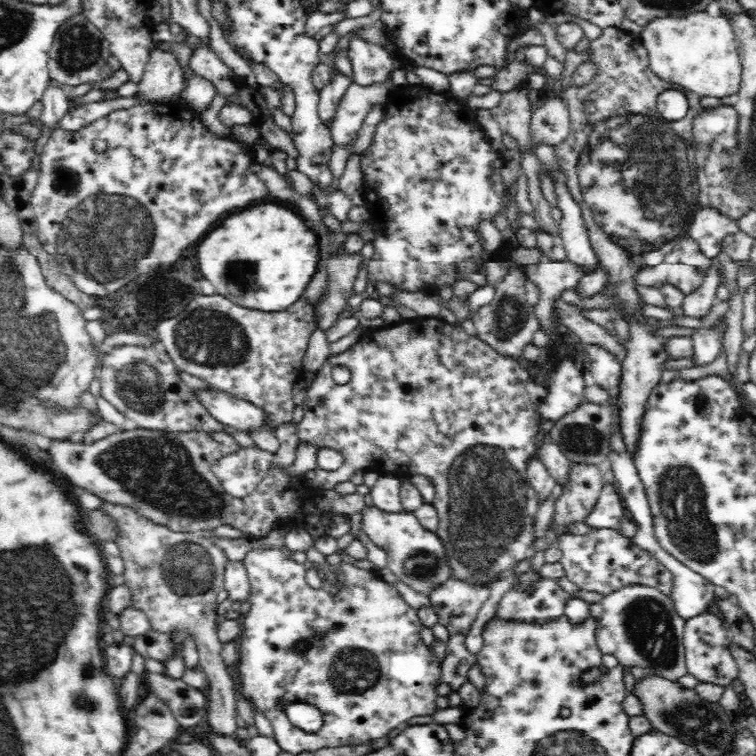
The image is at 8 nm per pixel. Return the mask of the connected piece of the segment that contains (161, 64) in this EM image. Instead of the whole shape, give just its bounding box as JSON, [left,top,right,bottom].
[139,49,189,100]

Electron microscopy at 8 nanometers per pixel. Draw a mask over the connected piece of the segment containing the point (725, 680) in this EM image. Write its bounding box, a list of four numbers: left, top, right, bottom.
[684,613,739,686]

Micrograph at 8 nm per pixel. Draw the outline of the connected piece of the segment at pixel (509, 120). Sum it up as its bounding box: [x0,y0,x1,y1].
[493,82,534,148]

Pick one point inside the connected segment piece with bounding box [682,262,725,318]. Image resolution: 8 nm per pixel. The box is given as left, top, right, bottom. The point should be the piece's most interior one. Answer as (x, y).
(698, 304)

